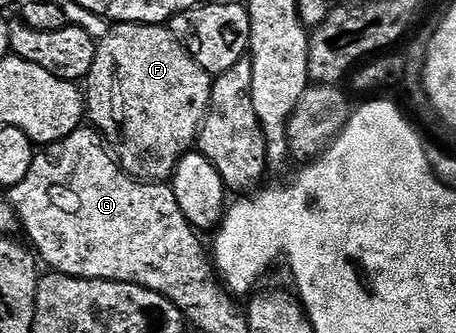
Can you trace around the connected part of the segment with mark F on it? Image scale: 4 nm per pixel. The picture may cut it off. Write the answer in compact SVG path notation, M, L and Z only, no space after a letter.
M117 23L109 30L105 39L99 40L96 49L94 65L90 69L86 80L86 119L91 126L95 127L104 136L104 142L110 148L116 162L130 178L146 184L167 184L184 155L197 146L200 129L203 127L204 119L208 115L208 108L212 105L213 82L213 76L207 75L202 69L202 65L198 65L198 61L194 61L194 57L190 57L190 53L186 53L184 46L173 37L167 26L151 23Z

